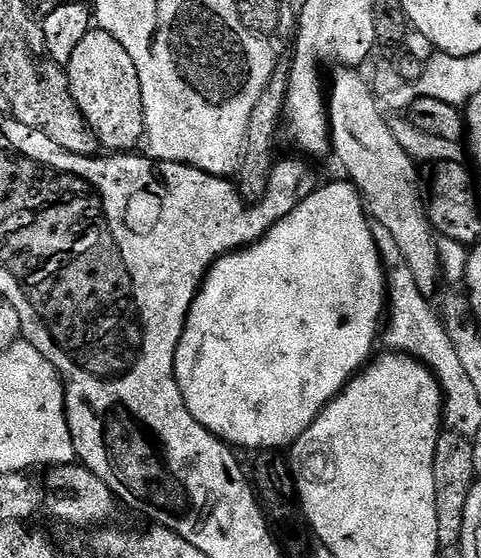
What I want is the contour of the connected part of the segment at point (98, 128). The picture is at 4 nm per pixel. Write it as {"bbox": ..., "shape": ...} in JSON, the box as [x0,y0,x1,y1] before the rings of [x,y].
{"bbox":[67,30,145,154],"shape":[[[90,30],[75,46],[71,62],[67,65],[69,89],[83,114],[83,118],[93,129],[98,140],[106,149],[117,154],[129,154],[145,138],[143,118],[143,94],[139,86],[139,74],[131,54],[111,38],[111,34],[100,30]]]}

